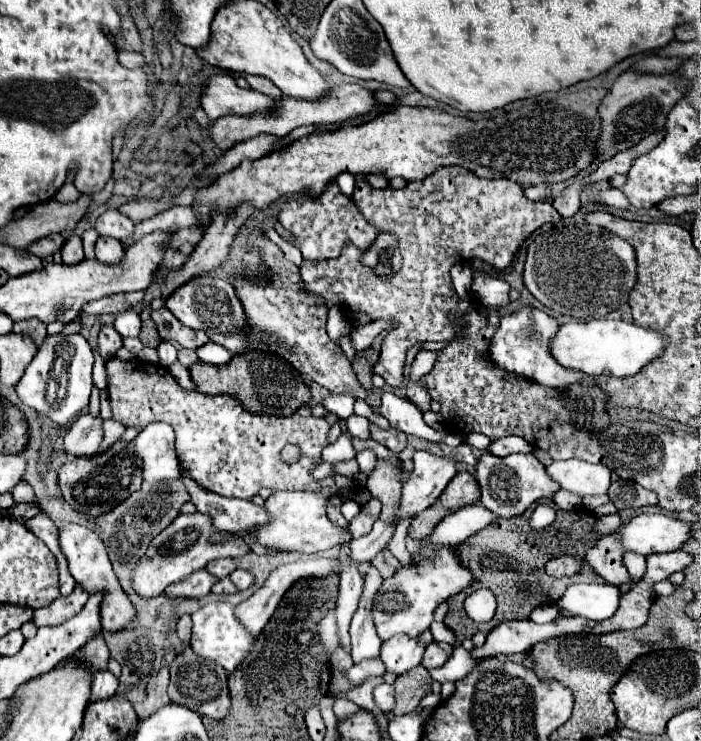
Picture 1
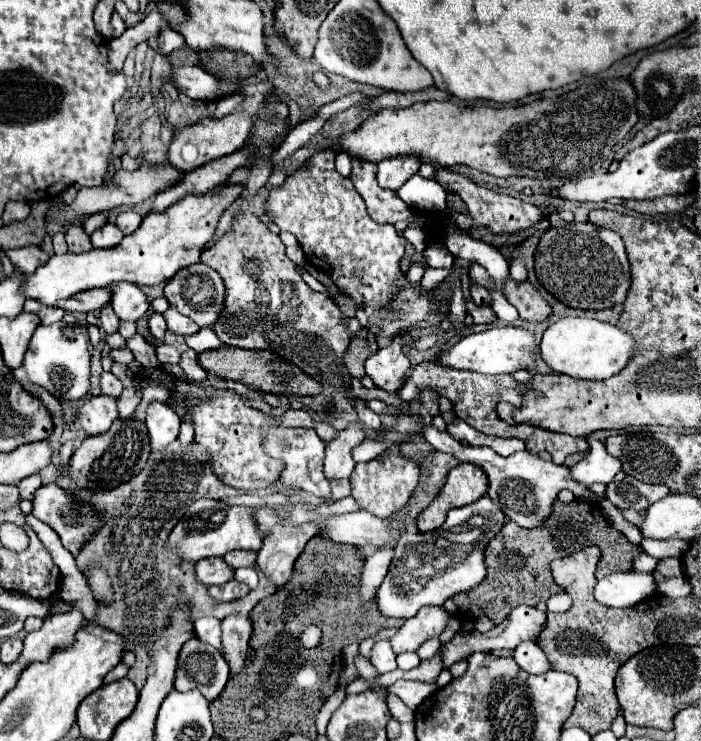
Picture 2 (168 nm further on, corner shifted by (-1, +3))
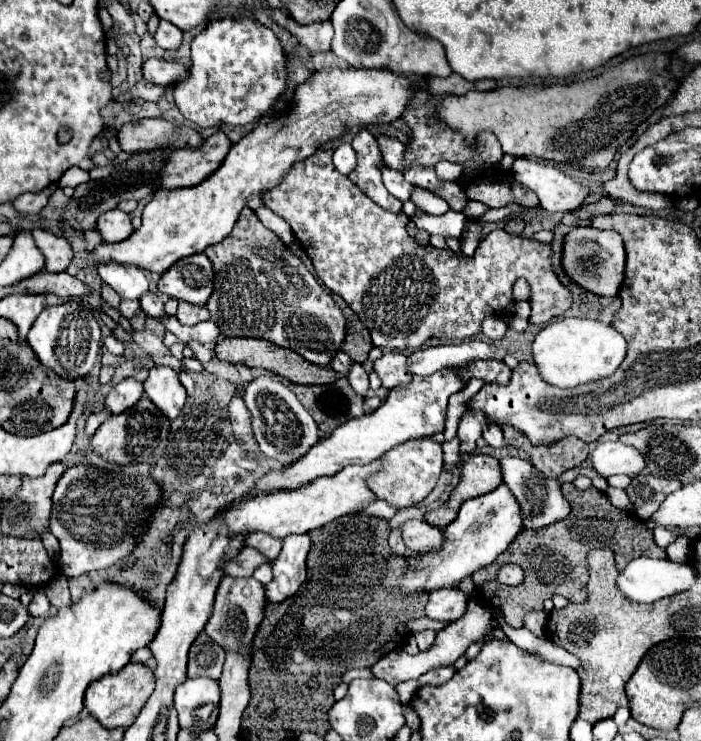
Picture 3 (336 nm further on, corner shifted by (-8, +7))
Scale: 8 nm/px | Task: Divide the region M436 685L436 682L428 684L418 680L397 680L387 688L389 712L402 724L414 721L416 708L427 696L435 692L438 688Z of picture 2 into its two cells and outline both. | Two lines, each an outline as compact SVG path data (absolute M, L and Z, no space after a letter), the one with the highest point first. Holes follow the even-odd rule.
M397 680L387 688L389 693L398 696L402 702L415 711L421 702L430 696L438 688L436 682L428 684L428 682L418 682L418 680Z
M389 693L389 696L387 697L387 705L389 712L392 713L392 716L396 718L398 722L405 724L414 721L415 711L410 710L398 696Z

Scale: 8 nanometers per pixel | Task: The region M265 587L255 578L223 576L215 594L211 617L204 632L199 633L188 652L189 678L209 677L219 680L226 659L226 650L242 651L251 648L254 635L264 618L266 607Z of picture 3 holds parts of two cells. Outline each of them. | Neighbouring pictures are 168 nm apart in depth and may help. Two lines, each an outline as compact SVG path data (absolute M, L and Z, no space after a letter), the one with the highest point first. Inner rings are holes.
M223 576L204 631L226 650L242 651L244 648L251 648L256 630L264 618L266 603L265 587L255 578Z
M204 632L199 633L188 652L189 678L209 677L219 680L226 659L226 649Z

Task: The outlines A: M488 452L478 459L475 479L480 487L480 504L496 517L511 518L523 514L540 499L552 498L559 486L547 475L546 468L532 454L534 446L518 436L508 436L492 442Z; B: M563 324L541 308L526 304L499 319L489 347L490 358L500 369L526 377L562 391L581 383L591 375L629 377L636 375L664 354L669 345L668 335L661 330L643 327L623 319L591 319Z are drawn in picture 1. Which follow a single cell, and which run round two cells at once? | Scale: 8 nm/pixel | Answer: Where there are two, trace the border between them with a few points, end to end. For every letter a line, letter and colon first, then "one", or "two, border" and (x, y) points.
A: two, border (488, 452), (496, 456), (504, 456), (511, 453), (531, 453)
B: two, border (561, 324), (551, 339), (550, 352), (558, 362), (569, 368), (582, 370), (587, 377)

